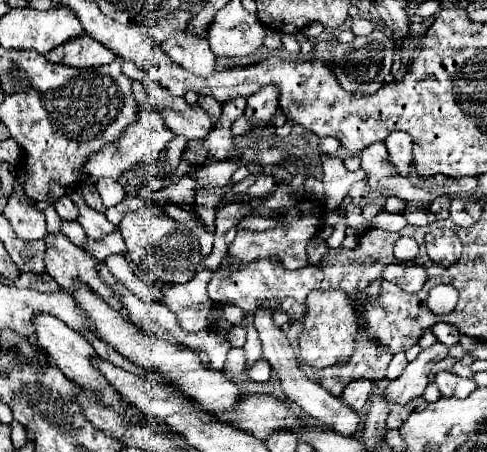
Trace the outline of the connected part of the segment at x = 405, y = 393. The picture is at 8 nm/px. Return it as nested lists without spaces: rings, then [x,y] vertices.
[[[441,342],[433,344],[431,348],[425,348],[417,360],[407,364],[405,372],[397,380],[387,382],[383,396],[389,402],[389,406],[391,404],[407,404],[413,398],[423,396],[427,382],[429,382],[429,372],[433,370],[433,366],[437,362],[441,362],[447,356],[449,356],[449,350]]]

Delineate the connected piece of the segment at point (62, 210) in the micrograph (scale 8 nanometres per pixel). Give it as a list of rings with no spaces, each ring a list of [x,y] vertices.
[[[63,196],[57,204],[55,204],[55,210],[57,214],[63,218],[63,220],[77,220],[77,206],[73,204],[73,200],[69,196]]]

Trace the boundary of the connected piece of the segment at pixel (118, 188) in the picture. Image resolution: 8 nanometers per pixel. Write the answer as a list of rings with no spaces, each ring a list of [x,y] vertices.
[[[99,180],[95,186],[97,186],[105,206],[115,206],[125,198],[125,190],[117,180]]]

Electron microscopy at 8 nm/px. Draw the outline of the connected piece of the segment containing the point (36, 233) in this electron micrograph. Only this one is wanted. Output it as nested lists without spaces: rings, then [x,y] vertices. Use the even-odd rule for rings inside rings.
[[[11,196],[3,214],[9,218],[13,230],[23,240],[37,240],[45,236],[45,216],[33,204],[21,202],[19,196]]]

